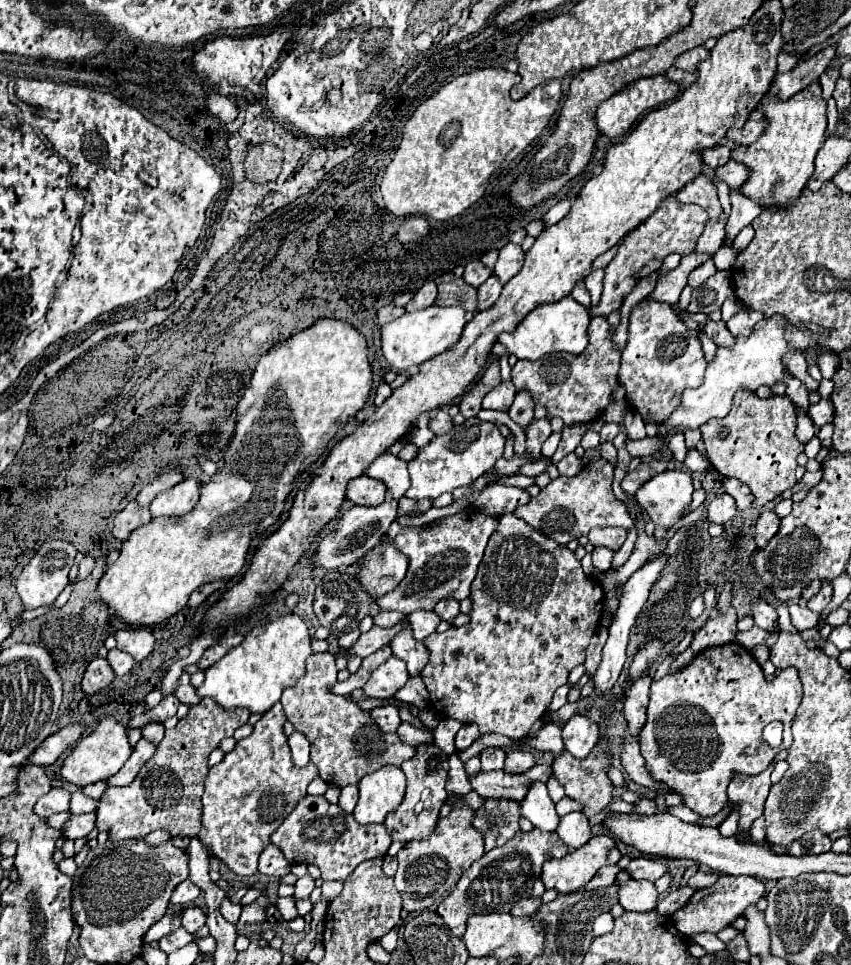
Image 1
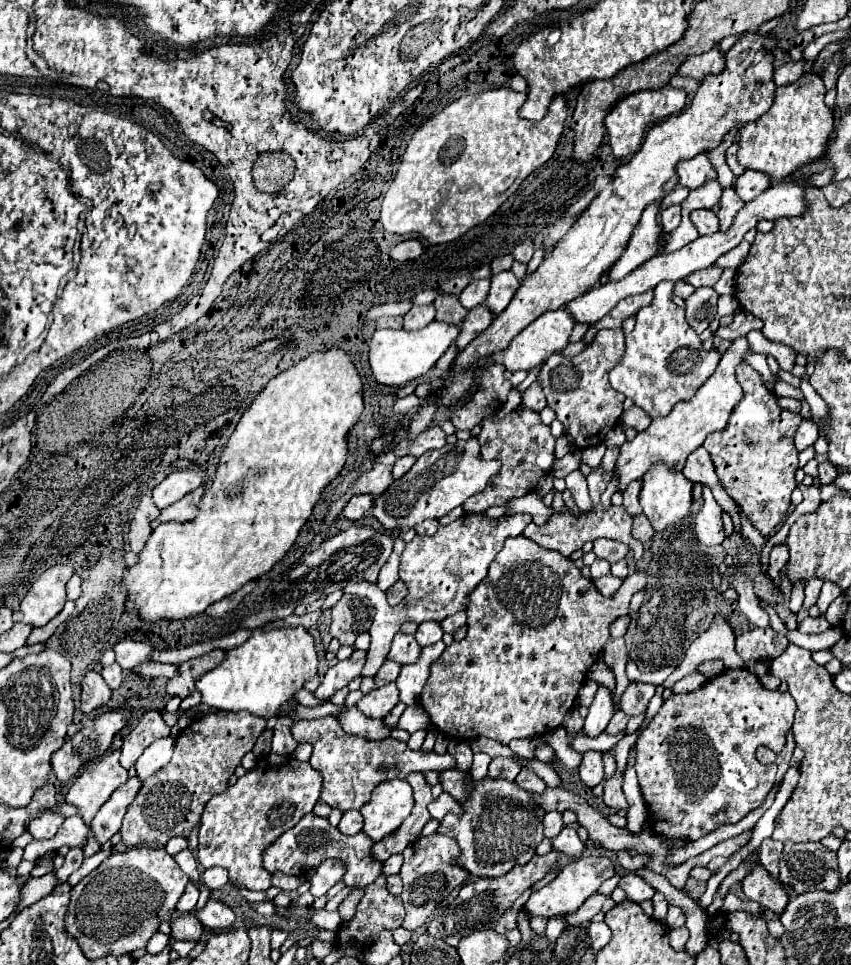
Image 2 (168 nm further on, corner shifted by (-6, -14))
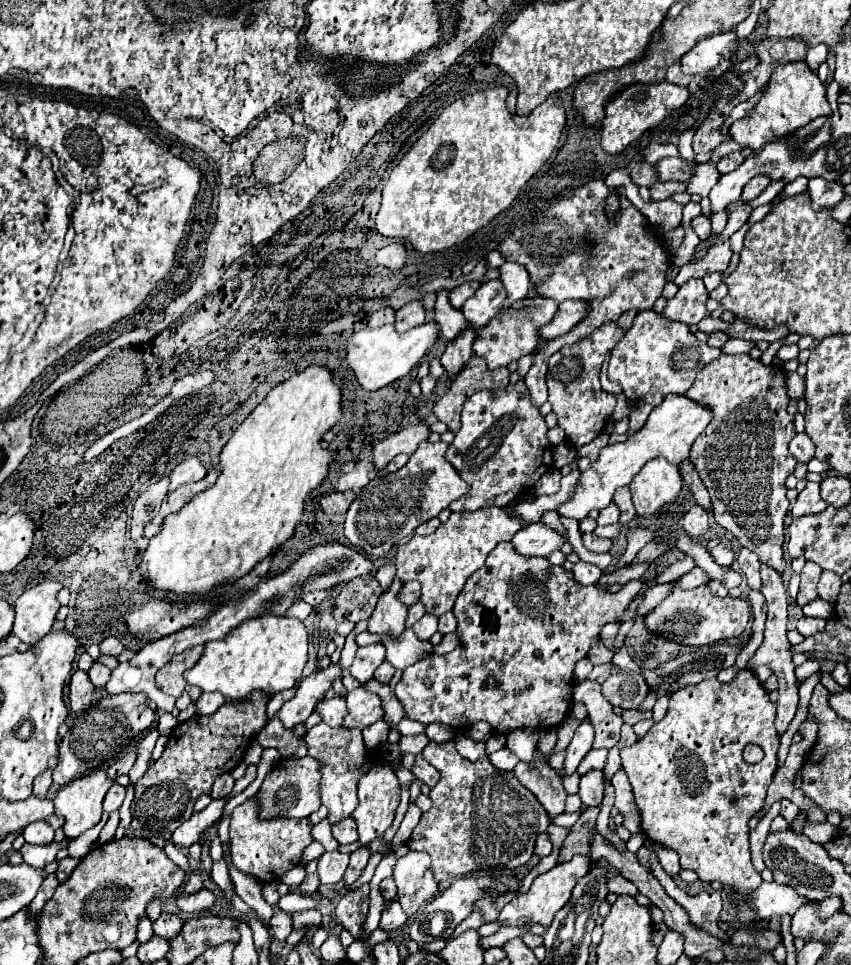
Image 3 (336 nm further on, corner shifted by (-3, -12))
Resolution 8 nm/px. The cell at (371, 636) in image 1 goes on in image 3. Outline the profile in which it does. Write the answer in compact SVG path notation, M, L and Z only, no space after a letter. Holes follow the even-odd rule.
M330 664L322 672L314 672L300 682L294 698L290 698L278 712L278 718L286 730L292 730L294 726L306 722L306 718L314 712L314 704L324 698L326 690L332 688L332 680L340 672L342 672L340 666Z

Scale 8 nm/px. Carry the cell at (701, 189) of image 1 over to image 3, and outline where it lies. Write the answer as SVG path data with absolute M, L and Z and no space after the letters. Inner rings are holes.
M698 216L692 220L692 230L698 234L700 240L706 240L710 236L710 220L706 216Z

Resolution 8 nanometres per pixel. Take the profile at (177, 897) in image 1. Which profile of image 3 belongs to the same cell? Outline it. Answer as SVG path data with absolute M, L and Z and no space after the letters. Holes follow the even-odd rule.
M192 872L184 884L184 894L194 894L196 890L202 888L202 874L198 872Z

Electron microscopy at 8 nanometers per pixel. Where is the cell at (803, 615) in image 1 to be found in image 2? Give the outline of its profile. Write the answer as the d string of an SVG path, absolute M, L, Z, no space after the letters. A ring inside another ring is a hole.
M807 616L805 620L799 622L799 632L803 632L803 634L821 634L827 628L831 628L831 626L829 626L829 622L823 616L817 616L817 618Z

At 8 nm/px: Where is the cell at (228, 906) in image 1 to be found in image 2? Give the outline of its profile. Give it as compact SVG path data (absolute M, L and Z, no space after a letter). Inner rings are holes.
M209 900L203 910L195 912L195 916L201 920L203 926L209 926L217 932L231 930L233 924L235 924L233 910L229 906L225 906L223 902L217 902L217 900Z

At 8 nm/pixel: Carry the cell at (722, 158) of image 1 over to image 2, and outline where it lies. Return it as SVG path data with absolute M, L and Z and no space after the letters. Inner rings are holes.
M699 154L691 160L683 160L677 166L677 174L679 174L679 184L687 186L689 190L695 190L695 188L703 186L705 182L717 178L717 170L711 164L711 160L707 158L707 154Z

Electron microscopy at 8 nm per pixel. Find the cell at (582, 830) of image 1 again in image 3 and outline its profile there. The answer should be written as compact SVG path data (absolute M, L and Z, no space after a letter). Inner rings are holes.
M538 834L534 854L540 856L540 858L544 858L544 856L548 856L550 852L552 852L552 844L550 844L550 840L548 840L548 834Z

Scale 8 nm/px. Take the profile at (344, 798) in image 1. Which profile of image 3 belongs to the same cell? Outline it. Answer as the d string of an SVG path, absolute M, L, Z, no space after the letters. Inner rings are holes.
M344 818L338 824L332 826L332 836L338 840L338 844L352 844L358 840L356 822L354 818Z

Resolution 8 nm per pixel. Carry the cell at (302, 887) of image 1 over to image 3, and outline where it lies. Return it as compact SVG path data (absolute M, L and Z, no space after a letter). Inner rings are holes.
M324 852L318 862L318 876L322 884L336 884L342 880L348 868L348 854Z

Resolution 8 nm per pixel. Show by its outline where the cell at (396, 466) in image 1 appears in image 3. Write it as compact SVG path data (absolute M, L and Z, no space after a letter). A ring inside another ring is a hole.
M365 458L360 460L360 462L356 462L356 468L352 470L352 472L346 472L346 474L342 474L340 478L338 478L338 482L336 482L336 490L338 492L344 492L344 490L354 490L356 494L368 484L368 480L370 480L370 474L374 472L374 464L372 464L372 460Z

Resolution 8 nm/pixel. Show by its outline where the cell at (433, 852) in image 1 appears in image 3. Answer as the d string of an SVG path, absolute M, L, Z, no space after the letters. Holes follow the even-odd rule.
M408 852L398 858L392 876L398 886L398 902L408 916L438 892L438 882L432 876L430 856L426 852Z

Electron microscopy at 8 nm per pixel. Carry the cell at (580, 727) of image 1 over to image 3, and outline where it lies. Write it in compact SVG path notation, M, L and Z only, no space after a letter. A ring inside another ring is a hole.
M592 770L586 776L582 776L578 796L586 808L600 806L602 792L604 792L604 784L602 784L602 772L600 770Z

